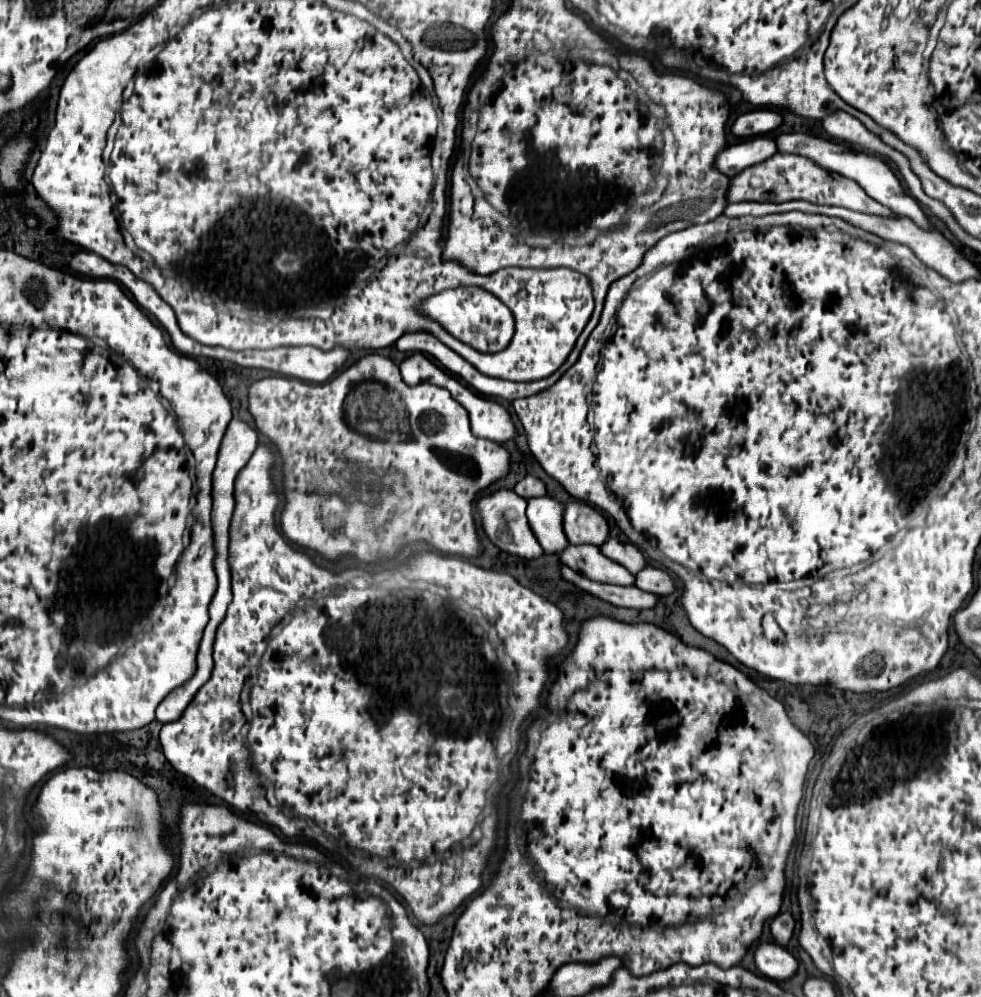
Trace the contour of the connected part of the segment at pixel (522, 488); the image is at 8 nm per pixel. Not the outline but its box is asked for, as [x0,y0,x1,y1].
[515,475,545,499]

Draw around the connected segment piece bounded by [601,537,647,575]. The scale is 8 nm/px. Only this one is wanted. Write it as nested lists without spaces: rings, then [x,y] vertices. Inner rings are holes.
[[[613,537],[601,547],[601,553],[603,553],[605,557],[609,557],[611,561],[621,563],[621,565],[623,565],[625,569],[629,569],[633,575],[637,575],[637,573],[639,573],[641,569],[645,569],[645,565],[647,565],[643,553],[641,553],[635,545],[631,545],[631,543],[621,543],[621,541],[613,539]]]

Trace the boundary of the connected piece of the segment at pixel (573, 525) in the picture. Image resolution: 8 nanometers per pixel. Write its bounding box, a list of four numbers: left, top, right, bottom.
[563,501,609,547]

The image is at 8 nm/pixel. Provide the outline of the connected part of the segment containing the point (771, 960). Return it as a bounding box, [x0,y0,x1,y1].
[755,943,799,981]

